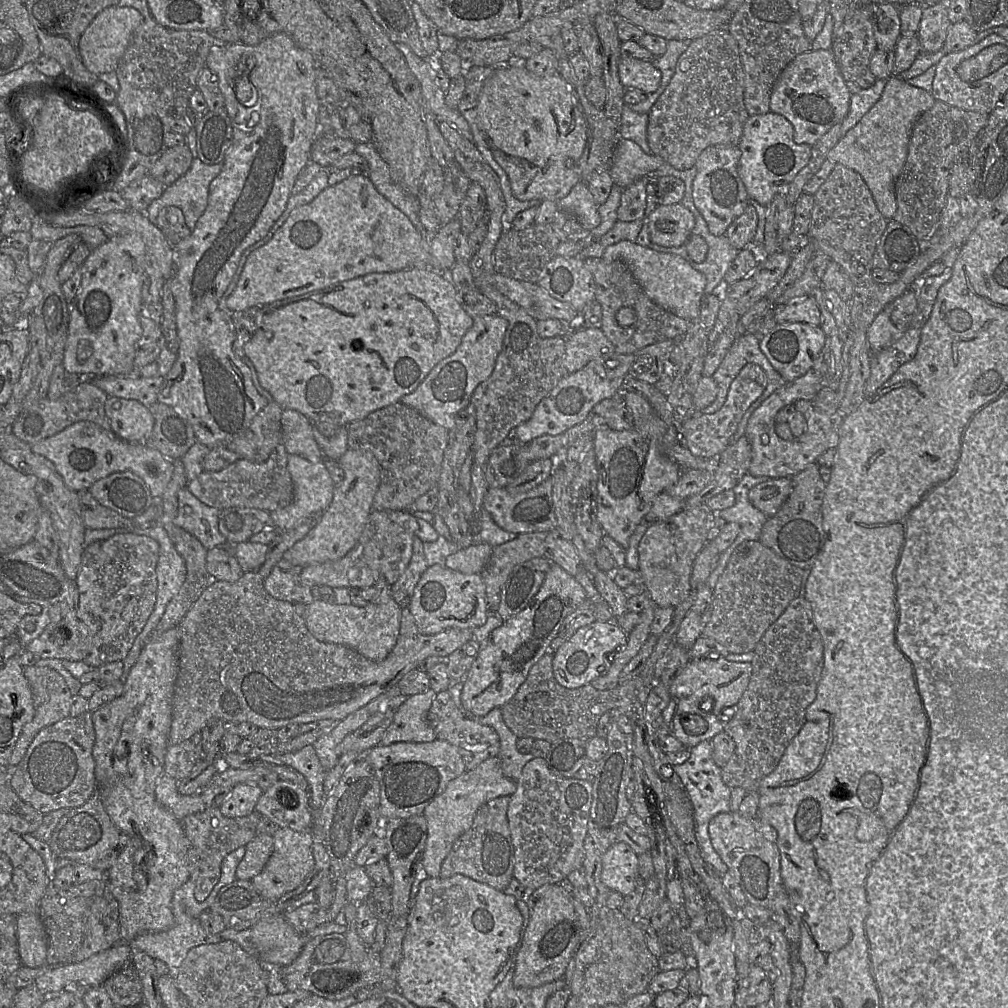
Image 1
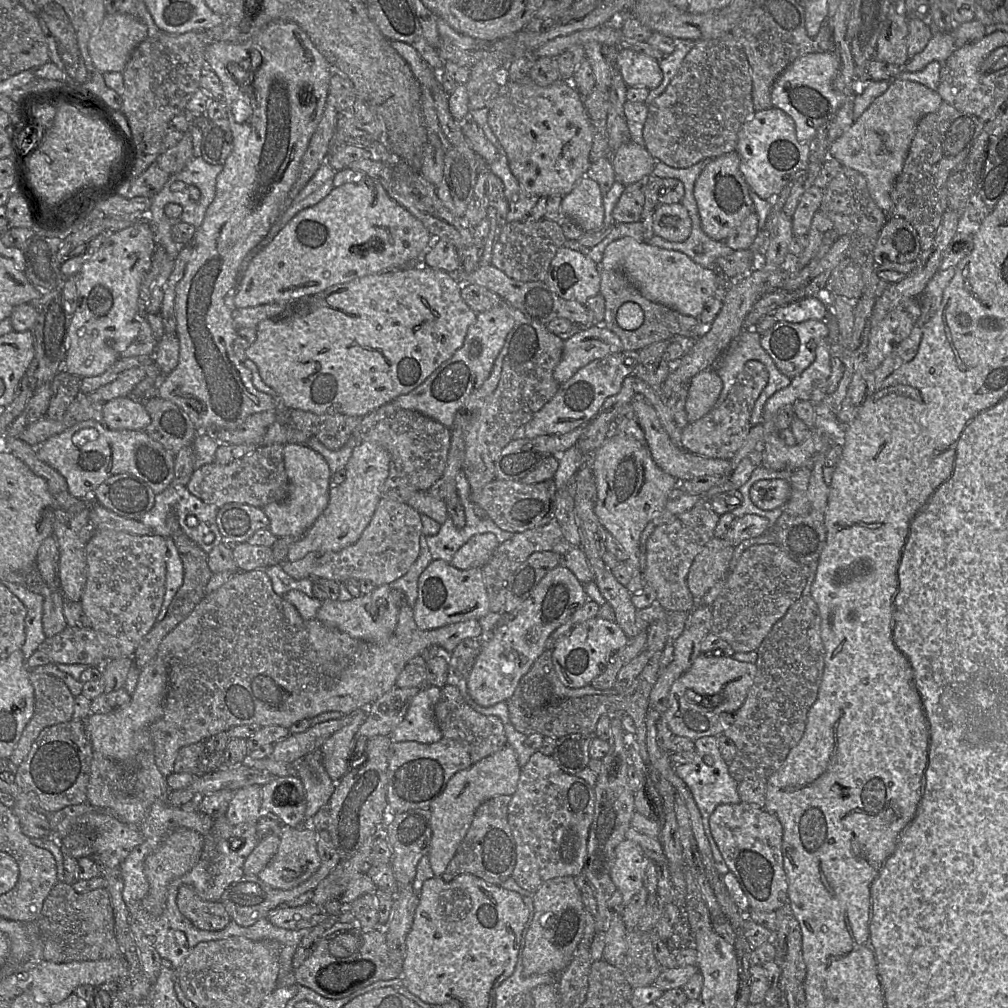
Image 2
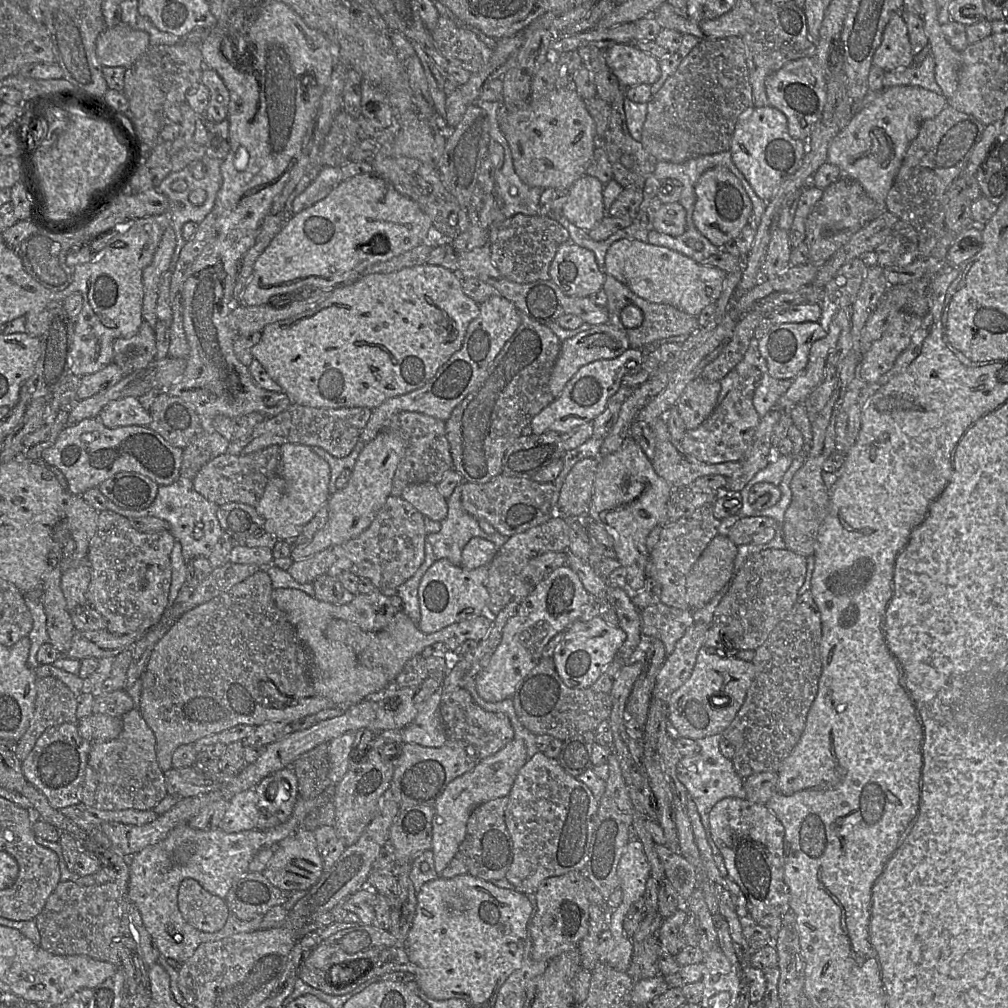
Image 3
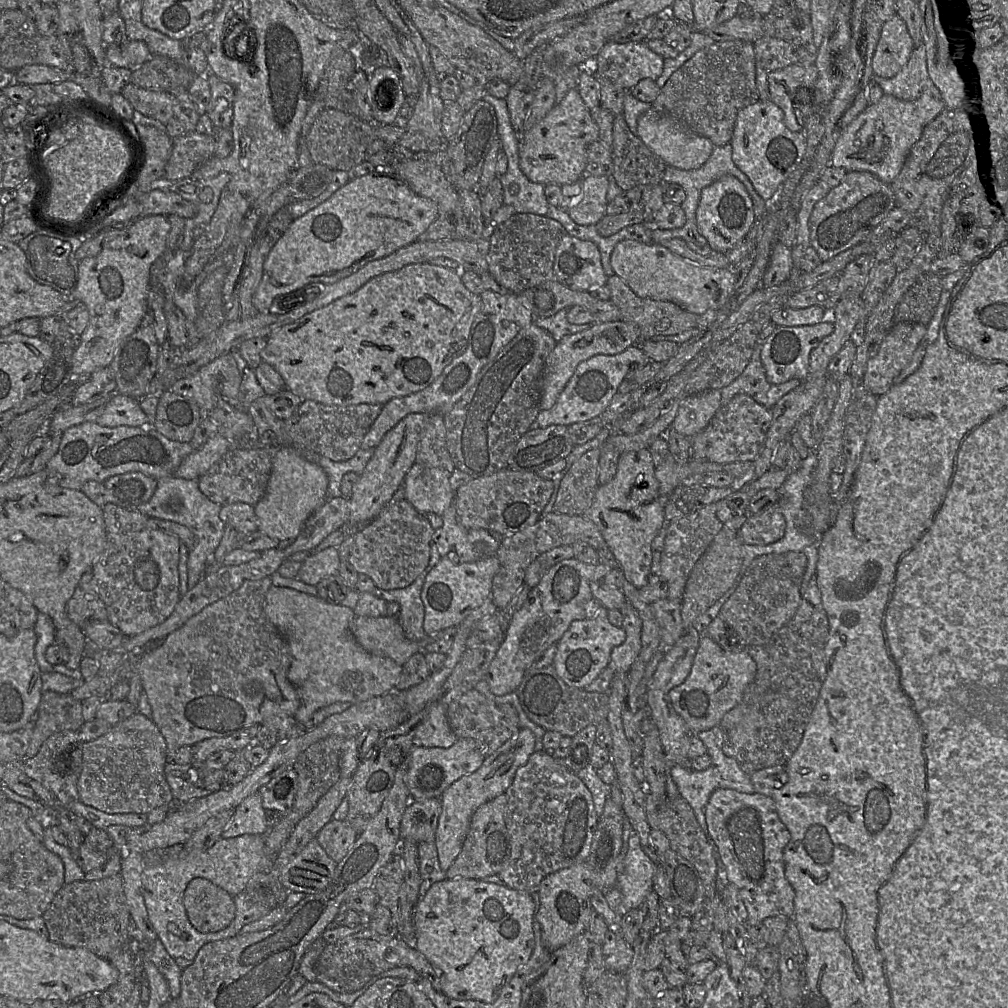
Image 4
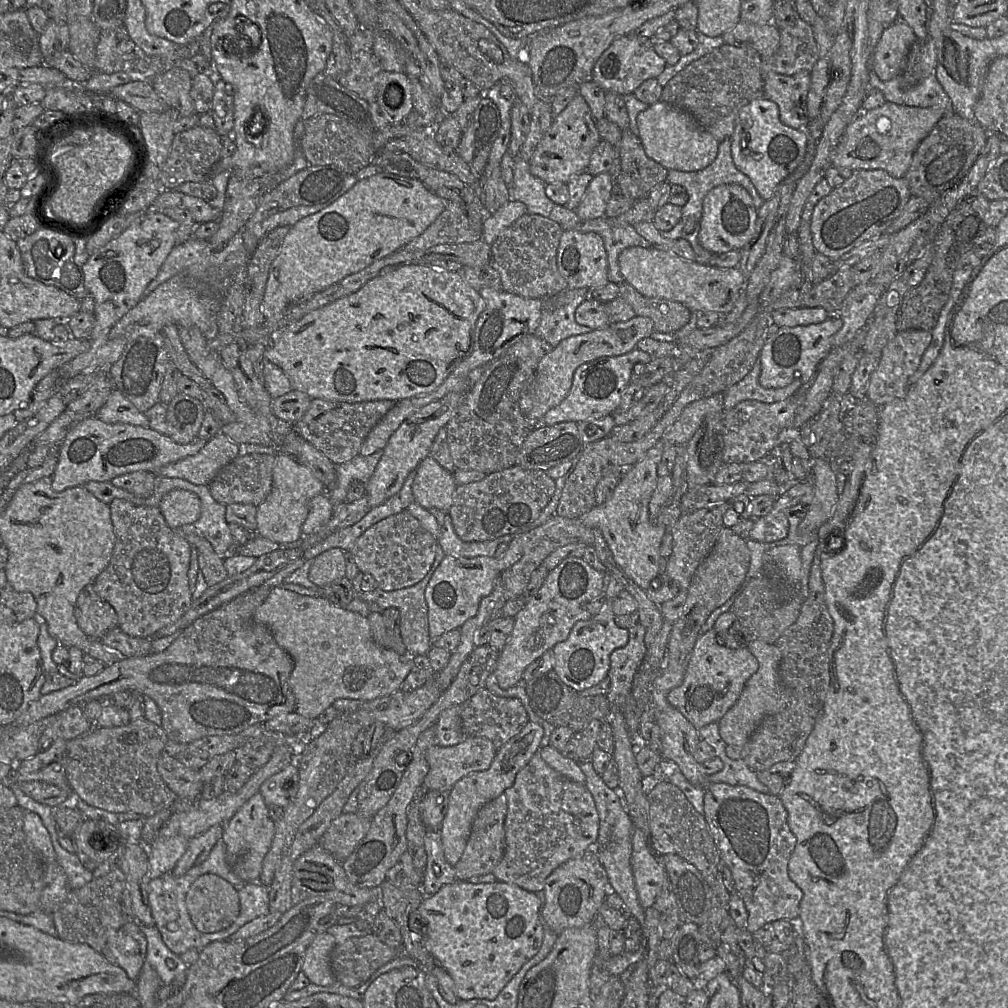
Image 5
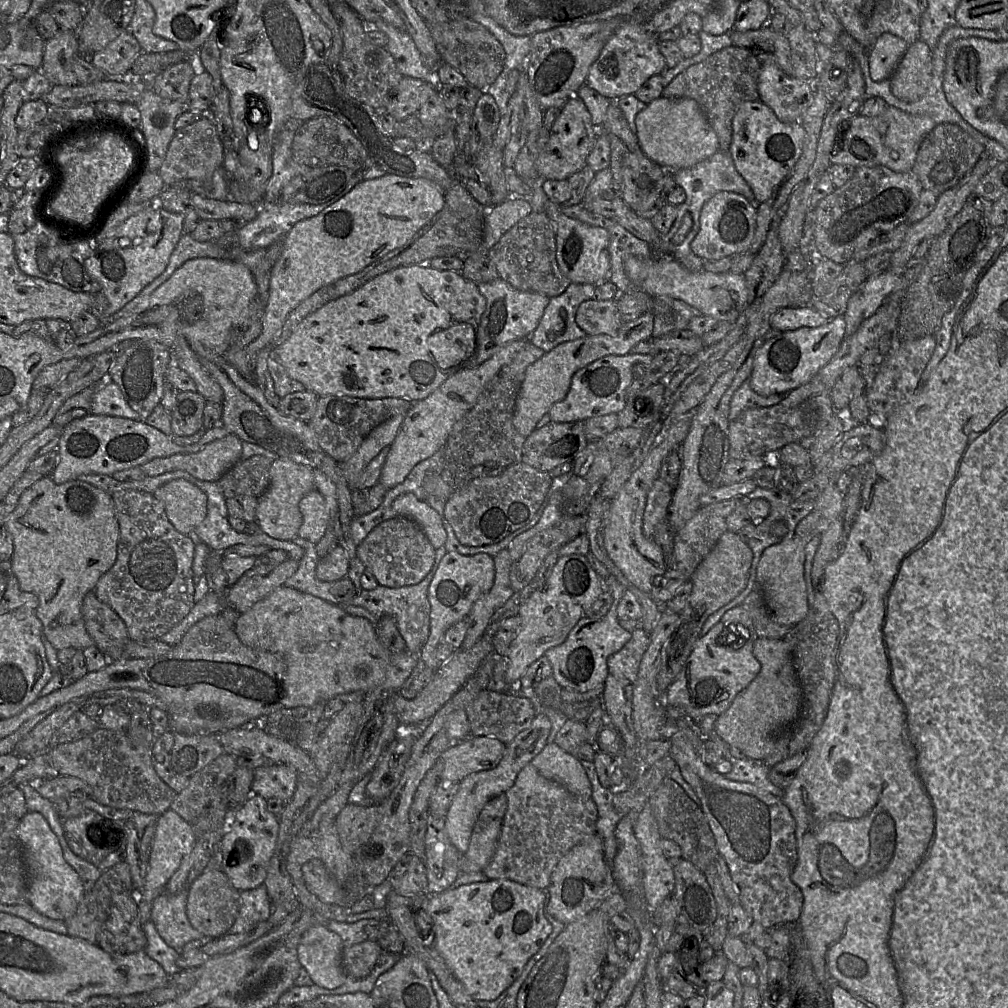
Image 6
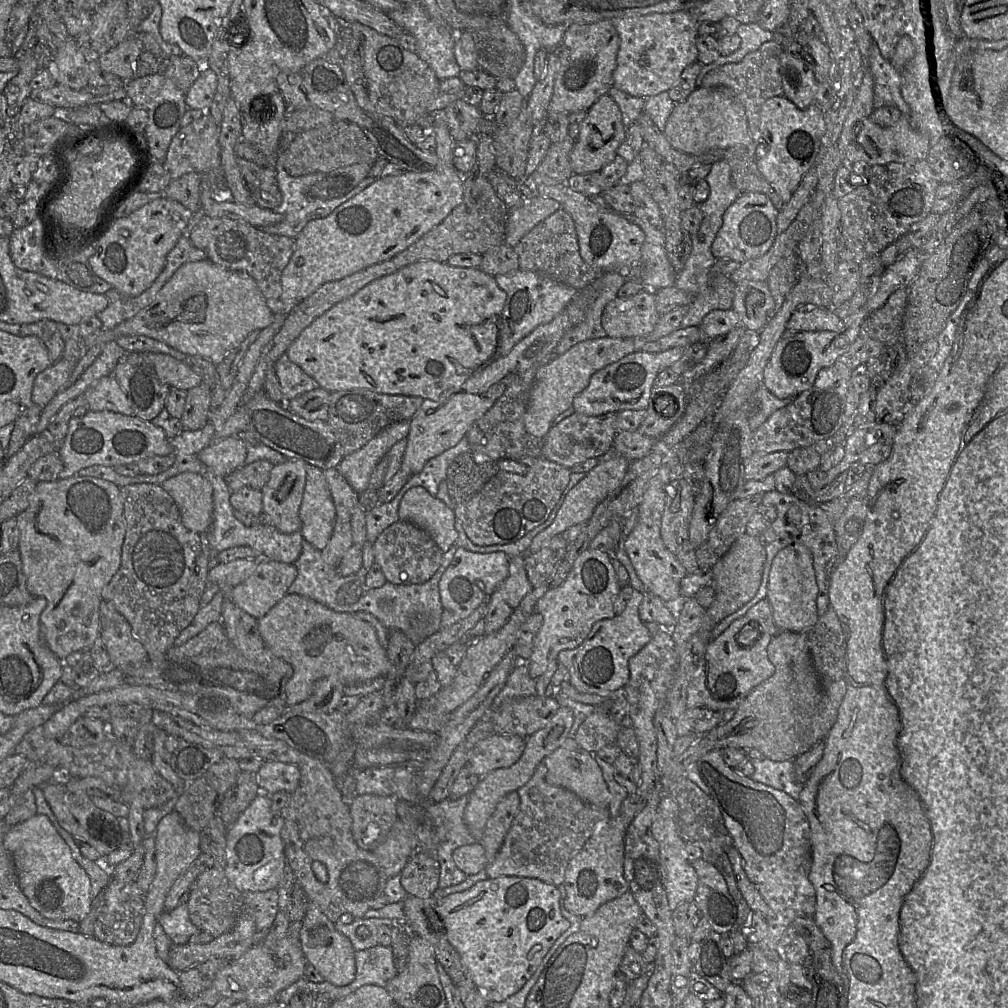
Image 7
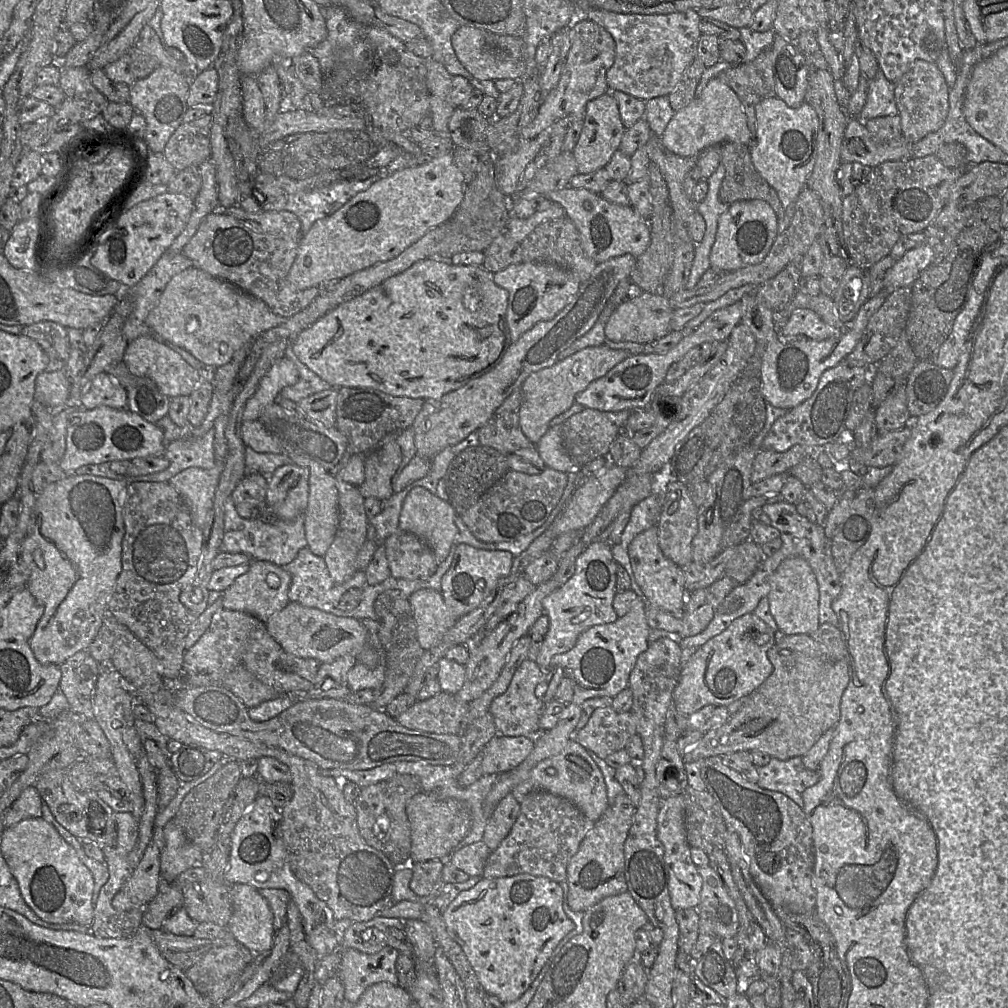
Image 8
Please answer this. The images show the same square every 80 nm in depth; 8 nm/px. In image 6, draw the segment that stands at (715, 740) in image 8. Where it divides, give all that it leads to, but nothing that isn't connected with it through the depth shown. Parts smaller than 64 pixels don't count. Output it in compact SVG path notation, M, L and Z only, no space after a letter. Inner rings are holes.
M757 638L753 645L753 654L761 665L754 680L732 701L729 708L718 716L715 733L729 746L739 748L746 757L763 760L771 750L774 735L791 725L798 716L802 691L793 666L790 647L785 639Z

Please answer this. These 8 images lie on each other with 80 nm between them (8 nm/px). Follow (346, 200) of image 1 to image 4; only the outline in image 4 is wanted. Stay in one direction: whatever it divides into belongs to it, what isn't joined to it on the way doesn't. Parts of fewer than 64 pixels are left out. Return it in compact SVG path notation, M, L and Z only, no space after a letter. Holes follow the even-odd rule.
M378 169L375 172L349 180L345 185L343 185L341 188L335 191L326 201L324 201L311 211L307 212L303 216L292 221L288 229L277 241L277 243L274 245L274 247L268 254L267 258L265 259L263 266L263 276L257 290L253 295L253 304L258 310L258 312L270 313L271 307L273 307L273 305L277 301L279 301L279 304L281 304L280 306L278 306L279 309L284 303L284 301L281 300L283 300L284 298L286 299L299 298L300 296L311 291L309 289L313 287L308 287L311 284L330 285L343 278L346 278L352 273L362 268L363 266L365 266L367 263L388 256L391 253L398 250L399 248L405 247L407 245L416 242L418 240L418 236L423 232L425 232L431 225L431 223L433 223L436 220L437 217L438 217L437 203L429 198L417 195L410 189L410 187L404 181L402 181L395 174L387 174L386 172L380 172Z

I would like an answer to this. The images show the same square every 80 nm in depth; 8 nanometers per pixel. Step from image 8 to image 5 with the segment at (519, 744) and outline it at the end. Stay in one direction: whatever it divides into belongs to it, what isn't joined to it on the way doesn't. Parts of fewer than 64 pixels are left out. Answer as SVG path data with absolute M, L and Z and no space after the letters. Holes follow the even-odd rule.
M465 737L462 742L454 746L430 747L426 752L429 771L425 776L422 788L428 792L432 790L450 791L461 778L478 771L487 770L496 755L497 748L487 738Z

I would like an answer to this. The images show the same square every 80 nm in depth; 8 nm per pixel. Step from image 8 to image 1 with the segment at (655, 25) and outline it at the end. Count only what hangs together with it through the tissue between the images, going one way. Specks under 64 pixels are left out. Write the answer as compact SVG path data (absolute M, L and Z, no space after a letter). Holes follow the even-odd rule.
M621 57L618 63L620 82L625 88L637 88L645 94L655 92L661 82L661 72L652 61Z

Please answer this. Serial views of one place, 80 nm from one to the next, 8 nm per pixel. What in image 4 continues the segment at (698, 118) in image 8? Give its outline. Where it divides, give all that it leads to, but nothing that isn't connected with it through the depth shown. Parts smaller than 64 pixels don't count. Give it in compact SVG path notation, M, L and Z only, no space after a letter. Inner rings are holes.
M654 108L639 117L637 129L637 136L666 166L682 170L701 167L715 147L709 139L691 132L677 119L661 114Z

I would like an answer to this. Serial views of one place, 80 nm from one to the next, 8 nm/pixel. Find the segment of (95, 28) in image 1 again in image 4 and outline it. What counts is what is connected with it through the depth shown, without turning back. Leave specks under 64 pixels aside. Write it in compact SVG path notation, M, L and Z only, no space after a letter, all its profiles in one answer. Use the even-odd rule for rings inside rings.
M128 40L120 45L108 45L105 47L107 64L120 68L134 70L150 57L151 53L143 41Z

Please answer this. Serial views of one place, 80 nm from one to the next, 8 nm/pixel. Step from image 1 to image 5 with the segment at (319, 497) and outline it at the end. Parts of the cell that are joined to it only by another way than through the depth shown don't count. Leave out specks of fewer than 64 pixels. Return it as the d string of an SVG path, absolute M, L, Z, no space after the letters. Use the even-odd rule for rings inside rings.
M278 453L273 468L272 490L257 506L257 532L273 542L285 544L295 542L302 536L302 525L309 512L310 500L325 492L325 486L311 470L298 463L288 454Z

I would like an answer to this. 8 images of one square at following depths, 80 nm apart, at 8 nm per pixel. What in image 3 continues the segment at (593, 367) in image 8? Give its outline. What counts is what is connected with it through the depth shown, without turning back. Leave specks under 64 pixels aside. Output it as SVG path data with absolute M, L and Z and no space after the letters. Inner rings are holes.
M609 323L593 325L589 329L564 340L561 342L559 356L553 367L549 380L551 394L554 398L557 398L567 382L582 366L596 360L616 358L629 347L630 344L626 333L620 331L618 328Z

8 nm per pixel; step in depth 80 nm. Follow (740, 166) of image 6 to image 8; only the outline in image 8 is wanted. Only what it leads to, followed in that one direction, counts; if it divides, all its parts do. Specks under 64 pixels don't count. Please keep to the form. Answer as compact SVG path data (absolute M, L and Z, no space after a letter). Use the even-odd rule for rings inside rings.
M778 97L761 100L755 107L756 134L749 146L751 160L758 173L775 189L784 207L796 202L800 192L807 187L809 175L816 159L816 134L818 130L818 116L807 102L792 108Z

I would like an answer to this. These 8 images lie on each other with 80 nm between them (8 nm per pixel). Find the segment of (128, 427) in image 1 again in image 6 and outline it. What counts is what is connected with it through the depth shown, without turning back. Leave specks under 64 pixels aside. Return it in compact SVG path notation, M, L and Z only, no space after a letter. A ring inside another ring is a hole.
M108 379L96 386L91 413L140 420L138 413L128 404L117 384Z

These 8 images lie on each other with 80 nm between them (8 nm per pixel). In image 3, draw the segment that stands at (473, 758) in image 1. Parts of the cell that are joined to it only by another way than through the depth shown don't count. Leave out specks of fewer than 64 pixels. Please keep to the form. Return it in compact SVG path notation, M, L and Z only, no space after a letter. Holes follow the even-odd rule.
M464 688L441 697L440 716L448 738L466 742L479 760L493 755L514 739L515 732L509 718L504 713L482 709Z

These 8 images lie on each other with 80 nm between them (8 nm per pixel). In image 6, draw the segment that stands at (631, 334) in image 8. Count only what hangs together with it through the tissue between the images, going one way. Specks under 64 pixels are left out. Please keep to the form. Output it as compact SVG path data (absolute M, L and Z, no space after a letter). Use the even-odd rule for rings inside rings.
M588 300L580 304L576 323L587 335L608 334L615 336L623 324L616 300Z

